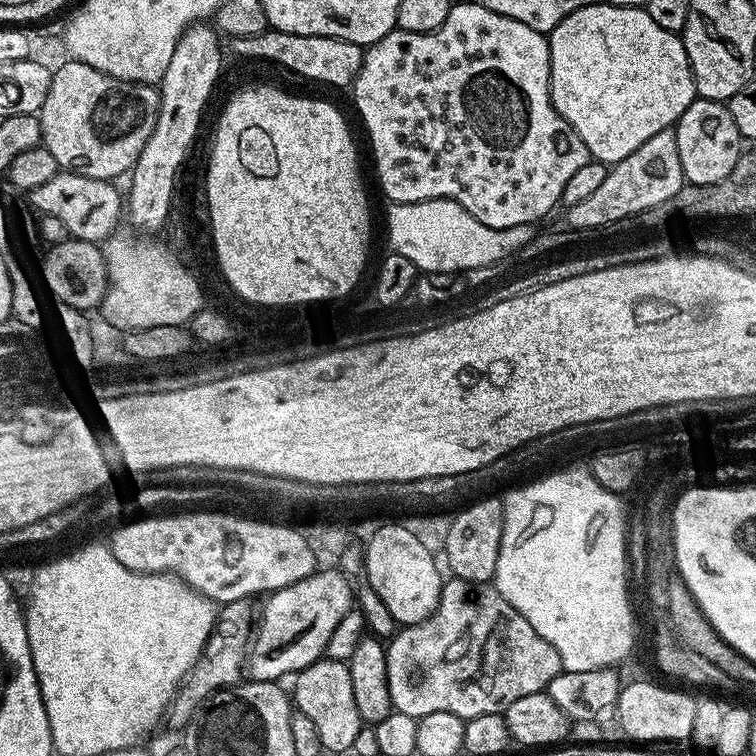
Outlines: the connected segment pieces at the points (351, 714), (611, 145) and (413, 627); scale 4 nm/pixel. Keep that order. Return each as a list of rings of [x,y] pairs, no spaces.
[[[321,658],[295,673],[296,696],[294,692],[295,707],[318,730],[318,738],[322,738],[324,752],[344,752],[352,750],[355,738],[362,727],[358,709],[354,704],[354,691],[351,686],[350,670],[343,660],[329,660]]]
[[[594,2],[590,6],[574,10],[574,14],[570,14],[565,20],[558,22],[558,26],[550,33],[548,49],[550,50],[552,104],[564,121],[576,131],[578,138],[582,138],[582,142],[586,142],[589,157],[600,161],[601,164],[611,166],[622,158],[626,158],[626,154],[634,154],[634,150],[638,150],[638,146],[642,146],[642,142],[646,142],[646,138],[654,138],[654,134],[672,128],[686,110],[686,106],[690,106],[692,101],[697,99],[692,67],[684,49],[683,39],[677,33],[662,30],[662,26],[658,26],[658,22],[654,22],[654,18],[650,18],[650,14],[644,8],[623,8],[622,6],[614,6],[610,2],[604,2],[604,4]]]
[[[448,578],[441,583],[440,604],[434,610],[434,614],[430,618],[426,618],[420,624],[409,624],[401,627],[399,631],[387,641],[386,651],[386,674],[388,675],[392,707],[397,712],[417,718],[425,716],[426,714],[449,712],[450,714],[458,714],[467,722],[476,717],[476,715],[500,714],[503,713],[505,708],[509,708],[511,704],[518,702],[518,698],[526,698],[526,694],[545,691],[551,680],[562,670],[560,666],[560,655],[556,648],[550,646],[544,638],[539,636],[534,630],[534,626],[530,626],[530,622],[526,622],[526,618],[522,618],[522,614],[518,614],[518,610],[514,610],[514,606],[510,606],[510,602],[506,602],[502,599],[500,591],[498,591],[495,586],[491,583],[476,583],[474,581],[460,580],[457,578]]]

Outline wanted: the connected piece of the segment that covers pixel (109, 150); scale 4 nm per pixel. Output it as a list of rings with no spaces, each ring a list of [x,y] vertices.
[[[69,59],[67,63],[62,65],[60,69],[57,67],[53,71],[44,102],[38,108],[38,119],[43,132],[43,147],[48,149],[50,154],[57,159],[58,164],[65,169],[76,172],[78,175],[84,175],[86,178],[115,181],[115,176],[120,176],[123,172],[125,174],[132,172],[139,160],[139,155],[142,154],[142,150],[146,146],[147,140],[155,130],[156,120],[161,114],[161,93],[151,83],[137,84],[131,80],[115,80],[113,76],[107,76],[105,72],[99,72],[94,66],[83,64],[80,60]]]

